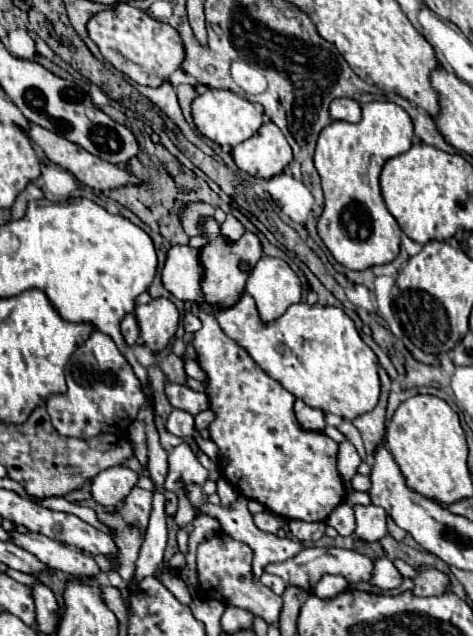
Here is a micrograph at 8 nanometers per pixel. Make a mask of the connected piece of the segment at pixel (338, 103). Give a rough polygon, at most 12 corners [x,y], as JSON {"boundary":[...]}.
{"boundary":[[335,98],[331,118],[361,120],[361,106],[353,98]]}

